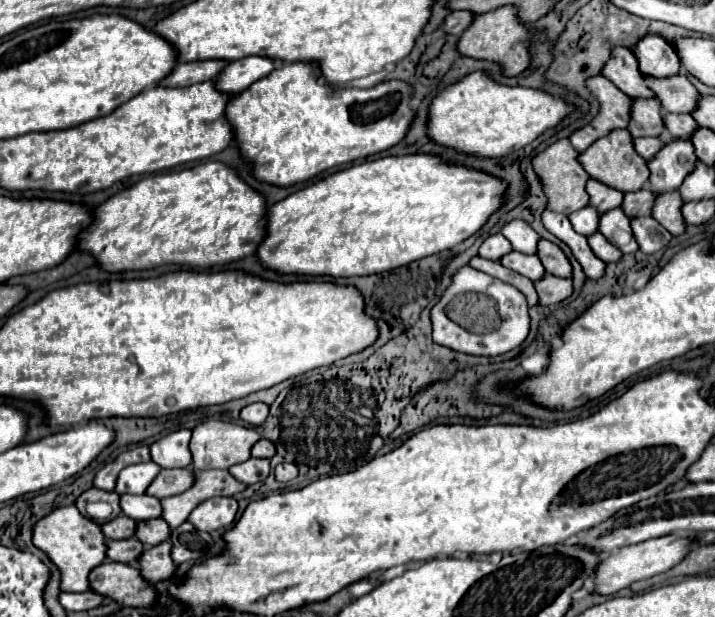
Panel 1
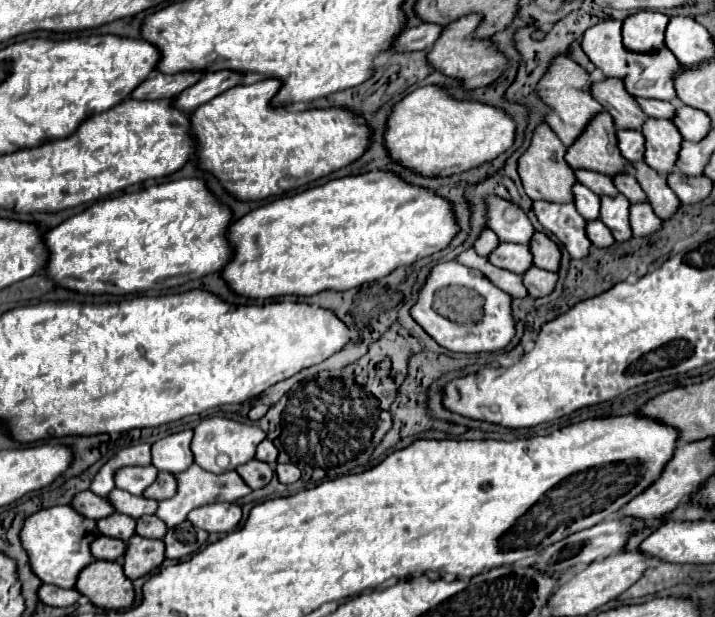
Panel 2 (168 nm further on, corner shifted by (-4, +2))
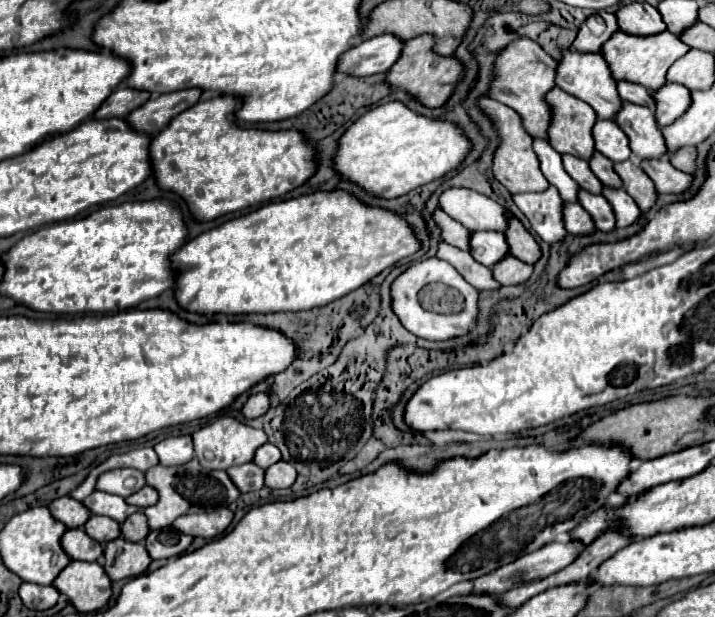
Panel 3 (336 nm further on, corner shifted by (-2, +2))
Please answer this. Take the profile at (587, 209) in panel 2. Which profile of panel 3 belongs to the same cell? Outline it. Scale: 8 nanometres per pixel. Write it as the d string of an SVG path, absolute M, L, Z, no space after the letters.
M532 137L532 147L534 153L540 161L540 169L544 173L544 177L560 191L562 199L572 199L576 203L576 193L578 193L578 185L574 183L574 179L570 179L570 175L564 171L562 167L562 159L560 153L556 153L550 143L542 137Z

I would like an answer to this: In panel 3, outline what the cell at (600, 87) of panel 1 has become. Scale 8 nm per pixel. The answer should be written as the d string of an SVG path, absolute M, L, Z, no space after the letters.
M520 37L496 53L496 59L492 65L490 89L486 95L490 99L496 99L512 107L520 115L522 125L526 127L528 133L542 135L542 139L548 139L546 127L548 127L550 111L546 107L544 95L554 87L554 67L556 67L556 61L536 41L528 37Z

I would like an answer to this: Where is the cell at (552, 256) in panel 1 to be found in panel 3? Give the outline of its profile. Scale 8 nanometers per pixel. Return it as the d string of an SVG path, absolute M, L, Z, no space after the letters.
M512 213L506 215L506 223L508 223L508 227L504 231L504 237L508 243L510 255L518 257L524 263L534 265L540 259L538 243L534 241L534 237L524 229L524 225Z

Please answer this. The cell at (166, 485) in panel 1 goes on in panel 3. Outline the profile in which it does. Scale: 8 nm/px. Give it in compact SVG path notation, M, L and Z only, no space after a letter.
M142 487L138 493L126 497L126 503L130 505L136 505L140 509L146 509L150 505L154 505L158 501L158 493L152 489L152 487Z

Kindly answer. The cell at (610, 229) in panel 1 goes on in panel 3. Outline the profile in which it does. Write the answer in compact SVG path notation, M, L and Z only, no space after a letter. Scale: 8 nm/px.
M578 191L578 203L584 207L584 211L588 211L588 215L592 217L594 225L600 231L612 231L614 229L614 213L610 211L606 199L602 199L602 195L592 195L588 191Z

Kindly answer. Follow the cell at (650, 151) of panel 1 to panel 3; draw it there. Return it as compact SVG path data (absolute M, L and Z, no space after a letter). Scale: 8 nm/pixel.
M602 119L596 121L592 127L592 137L594 137L594 147L602 155L606 155L610 161L626 161L630 157L630 147L626 133L616 127L612 119Z

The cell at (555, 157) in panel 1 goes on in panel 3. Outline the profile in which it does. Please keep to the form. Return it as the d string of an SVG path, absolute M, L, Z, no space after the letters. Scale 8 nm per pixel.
M480 97L476 101L476 105L480 107L480 111L492 119L494 127L496 127L496 135L500 139L498 149L494 151L494 159L492 159L492 173L494 179L504 185L510 193L520 193L520 191L544 191L550 183L546 181L546 177L542 175L540 167L538 167L538 157L532 151L532 137L526 133L526 129L522 127L522 121L518 119L518 113L494 99L488 97Z

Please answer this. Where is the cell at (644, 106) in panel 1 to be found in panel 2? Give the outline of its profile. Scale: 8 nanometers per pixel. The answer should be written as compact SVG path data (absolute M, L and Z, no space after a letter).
M620 79L596 81L592 93L604 103L606 111L614 117L618 129L642 129L644 121L648 119L636 97L626 91Z

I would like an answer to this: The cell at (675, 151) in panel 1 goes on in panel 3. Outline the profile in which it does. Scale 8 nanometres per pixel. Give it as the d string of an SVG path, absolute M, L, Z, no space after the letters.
M622 101L622 107L616 113L614 121L630 139L634 159L658 159L664 155L666 141L662 139L662 131L658 129L654 111L650 107Z

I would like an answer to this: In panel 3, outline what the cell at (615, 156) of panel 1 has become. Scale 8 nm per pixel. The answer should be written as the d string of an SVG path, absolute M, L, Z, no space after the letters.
M558 87L548 91L544 99L552 113L548 127L550 145L558 153L570 153L588 161L594 153L594 141L590 135L596 123L594 109Z

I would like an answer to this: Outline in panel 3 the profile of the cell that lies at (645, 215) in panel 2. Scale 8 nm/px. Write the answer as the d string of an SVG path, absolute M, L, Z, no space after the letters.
M602 187L600 195L610 203L610 207L614 209L614 217L616 217L616 227L628 227L632 225L638 215L640 209L638 205L630 199L630 195L626 195L622 189L614 189L614 187Z

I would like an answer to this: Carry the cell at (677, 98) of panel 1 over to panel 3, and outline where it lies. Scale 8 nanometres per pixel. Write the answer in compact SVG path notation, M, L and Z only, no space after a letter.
M616 31L604 43L600 55L608 63L608 69L616 81L624 79L624 81L640 83L650 91L656 91L658 87L662 87L662 83L666 83L668 67L676 59L686 55L688 49L690 47L686 47L686 43L682 43L676 35L670 35L670 31L662 31L660 35L626 35L624 31Z

